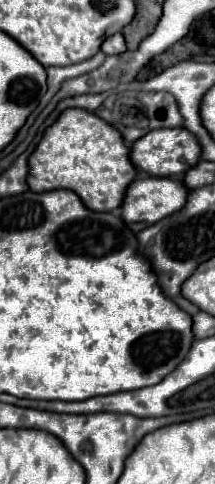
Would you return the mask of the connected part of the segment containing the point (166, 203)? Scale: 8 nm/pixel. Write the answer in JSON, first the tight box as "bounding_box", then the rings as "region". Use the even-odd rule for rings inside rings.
{"bounding_box":[121,178,187,230],"region":[[[135,178],[125,190],[121,218],[131,230],[143,230],[183,208],[187,188],[169,178]]]}

